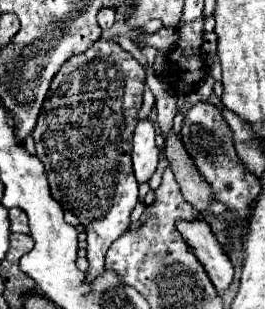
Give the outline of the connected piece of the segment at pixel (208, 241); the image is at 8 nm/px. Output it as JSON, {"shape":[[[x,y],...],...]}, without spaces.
{"shape":[[[203,219],[177,221],[175,227],[185,239],[187,247],[197,257],[197,261],[205,267],[215,289],[223,293],[233,281],[233,265],[229,257],[223,253],[217,237],[211,233],[211,227]]]}

